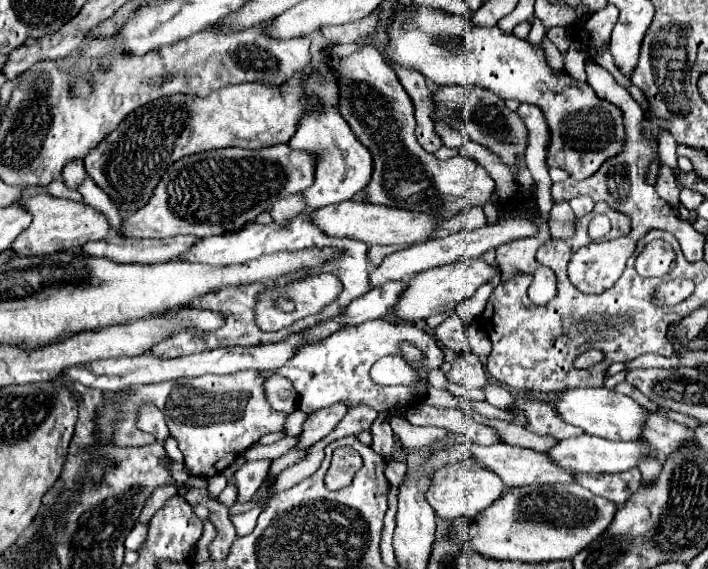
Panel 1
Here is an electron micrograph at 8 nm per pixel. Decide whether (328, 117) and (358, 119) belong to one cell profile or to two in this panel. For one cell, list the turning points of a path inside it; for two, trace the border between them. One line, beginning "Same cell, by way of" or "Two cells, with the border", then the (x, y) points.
Two cells, with the border (338, 108), (342, 118), (348, 122), (350, 128), (354, 131), (356, 138), (368, 148), (373, 158), (373, 174), (368, 186), (364, 188), (361, 195)

